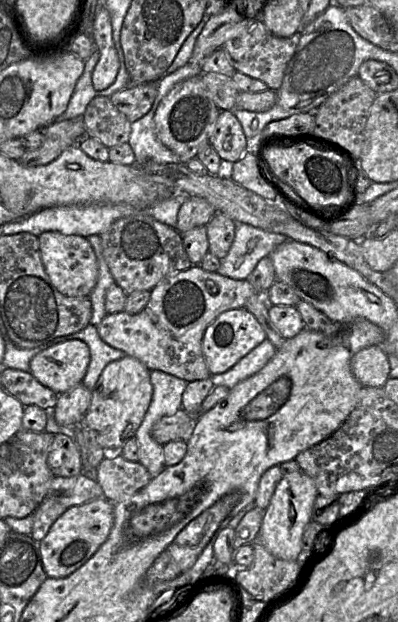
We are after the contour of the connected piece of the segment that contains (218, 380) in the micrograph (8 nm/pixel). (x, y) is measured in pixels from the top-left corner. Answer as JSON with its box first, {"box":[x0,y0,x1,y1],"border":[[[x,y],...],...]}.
{"box":[211,338,276,388],"border":[[[266,338],[260,345],[255,347],[231,369],[222,374],[211,375],[214,386],[226,386],[233,388],[242,380],[260,371],[274,356],[276,348]]]}

